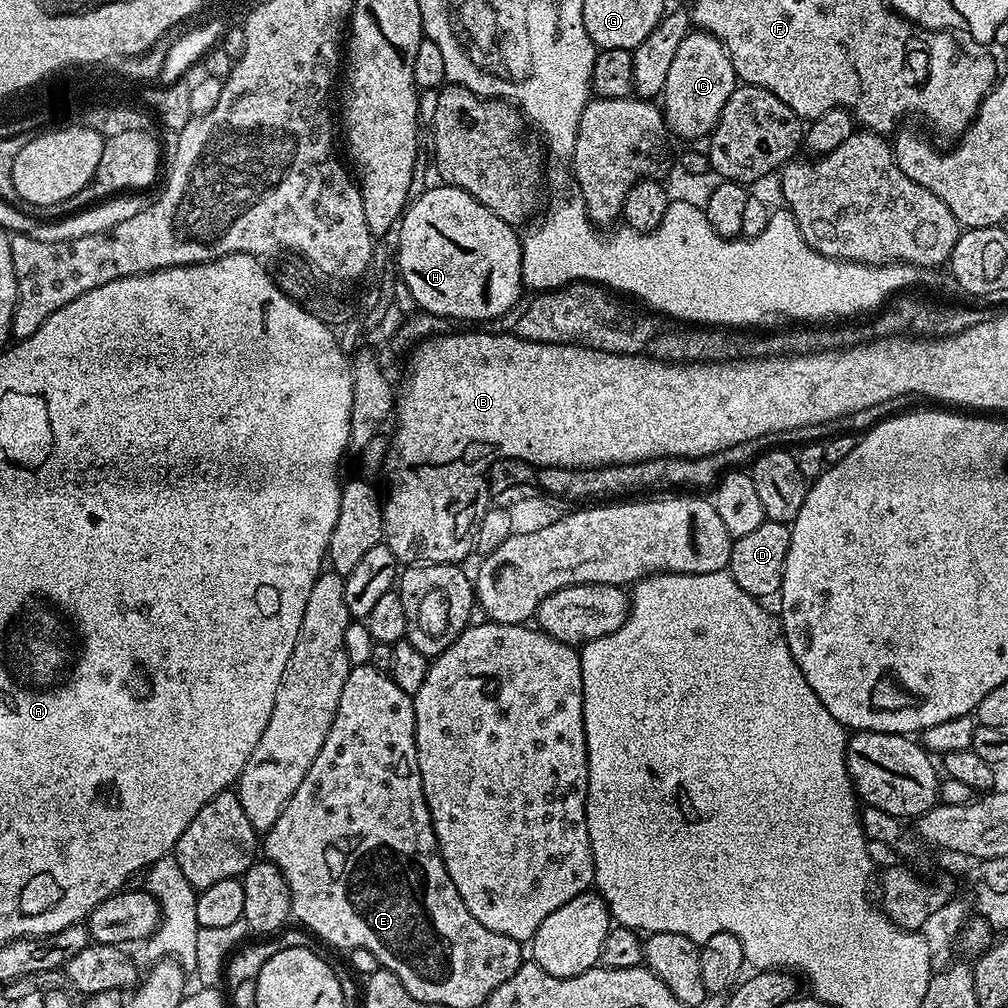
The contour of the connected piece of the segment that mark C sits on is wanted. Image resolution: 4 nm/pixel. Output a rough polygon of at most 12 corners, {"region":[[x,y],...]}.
{"region":[[690,30],[664,83],[667,129],[707,137],[738,81],[709,32]]}

